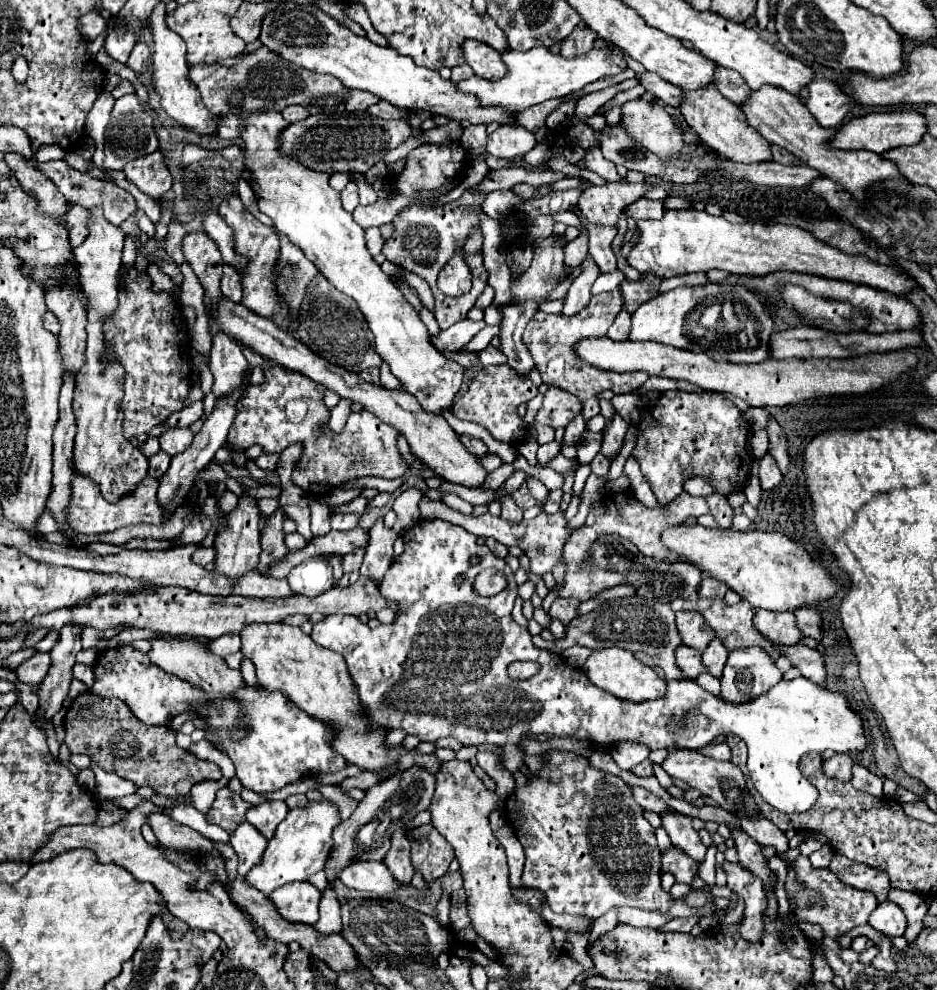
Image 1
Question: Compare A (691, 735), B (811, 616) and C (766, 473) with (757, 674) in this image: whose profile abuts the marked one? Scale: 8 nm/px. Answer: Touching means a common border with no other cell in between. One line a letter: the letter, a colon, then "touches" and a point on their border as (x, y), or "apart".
A: touches (752, 699)
B: apart
C: apart

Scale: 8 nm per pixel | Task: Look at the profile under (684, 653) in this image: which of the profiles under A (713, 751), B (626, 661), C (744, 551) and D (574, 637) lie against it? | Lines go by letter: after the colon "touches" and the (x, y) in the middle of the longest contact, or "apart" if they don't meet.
A: apart
B: apart
C: apart
D: touches (677, 664)

